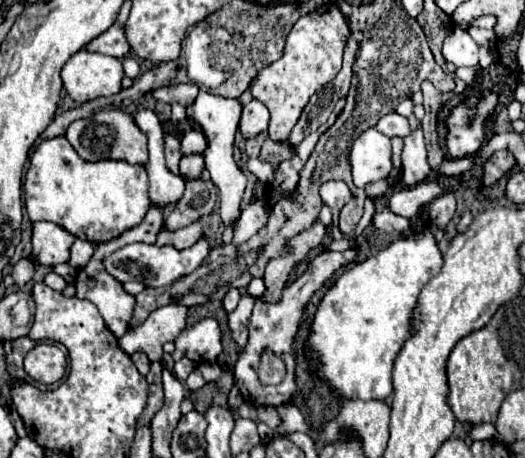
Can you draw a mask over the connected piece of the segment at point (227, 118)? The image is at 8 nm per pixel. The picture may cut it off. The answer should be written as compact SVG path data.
M199 91L193 105L187 107L187 117L193 119L203 129L203 135L207 137L207 149L203 151L205 165L207 165L207 171L211 173L213 183L219 187L219 201L221 201L219 213L221 213L223 227L231 227L241 215L239 191L245 191L245 185L247 185L247 177L243 175L243 171L237 167L233 159L233 141L235 141L239 117L241 117L241 103L239 99L225 99L225 97L211 95L207 91Z

